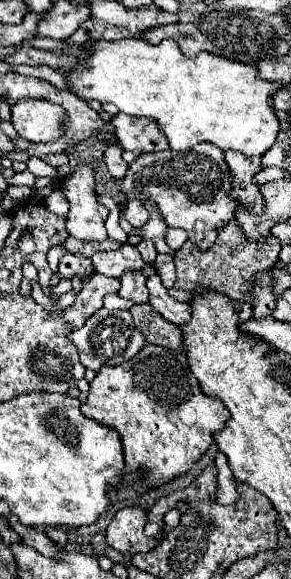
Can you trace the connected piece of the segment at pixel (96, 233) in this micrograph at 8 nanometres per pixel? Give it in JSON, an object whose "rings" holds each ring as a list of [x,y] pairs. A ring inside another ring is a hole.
{"rings":[[[79,161],[73,169],[71,175],[67,175],[59,185],[51,185],[51,187],[43,187],[43,195],[49,195],[51,191],[61,191],[67,201],[69,201],[69,215],[67,215],[67,231],[71,237],[75,239],[85,239],[85,241],[103,241],[107,239],[107,231],[105,231],[105,221],[109,215],[109,209],[105,205],[101,205],[97,201],[97,193],[95,193],[95,171],[91,167],[91,163],[87,161]]]}

